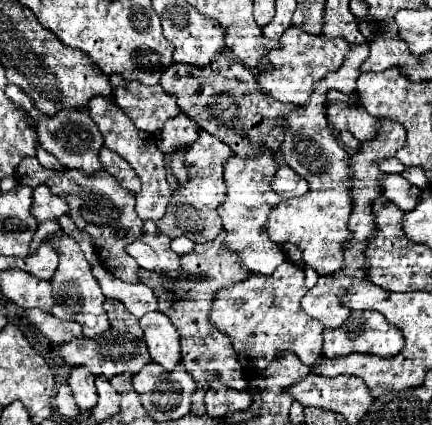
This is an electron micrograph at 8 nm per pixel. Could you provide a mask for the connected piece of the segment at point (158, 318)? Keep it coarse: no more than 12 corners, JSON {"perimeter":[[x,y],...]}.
{"perimeter":[[159,311],[139,323],[153,361],[173,371],[181,361],[179,333]]}

